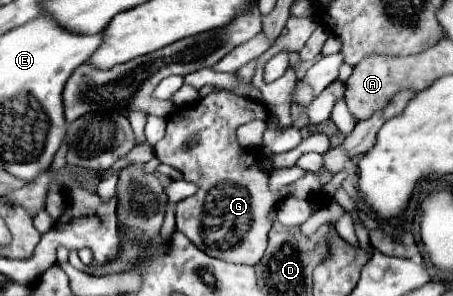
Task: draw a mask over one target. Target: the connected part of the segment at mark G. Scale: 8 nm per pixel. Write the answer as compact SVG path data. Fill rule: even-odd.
M218 90L192 106L174 110L166 120L166 136L154 146L156 158L162 164L170 164L184 174L184 180L198 184L194 196L176 204L176 230L188 236L190 242L208 256L254 266L266 250L268 230L272 226L268 212L278 198L270 194L268 174L258 168L254 154L242 152L234 136L238 126L254 118L266 120L266 116L268 110L264 104L228 90ZM188 138L198 140L196 148L184 148Z

